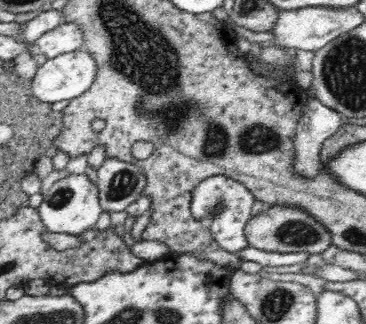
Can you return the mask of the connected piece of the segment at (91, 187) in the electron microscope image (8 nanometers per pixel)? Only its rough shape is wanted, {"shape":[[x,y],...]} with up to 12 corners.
{"shape":[[86,173],[54,183],[39,206],[52,234],[76,236],[102,213]]}

